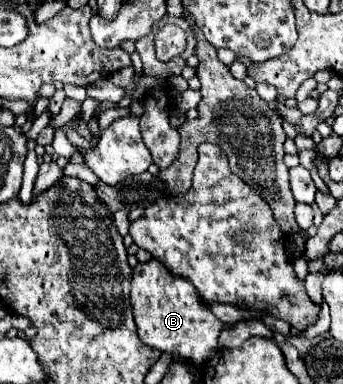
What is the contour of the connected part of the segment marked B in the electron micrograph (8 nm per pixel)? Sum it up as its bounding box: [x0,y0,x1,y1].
[130,258,224,364]

